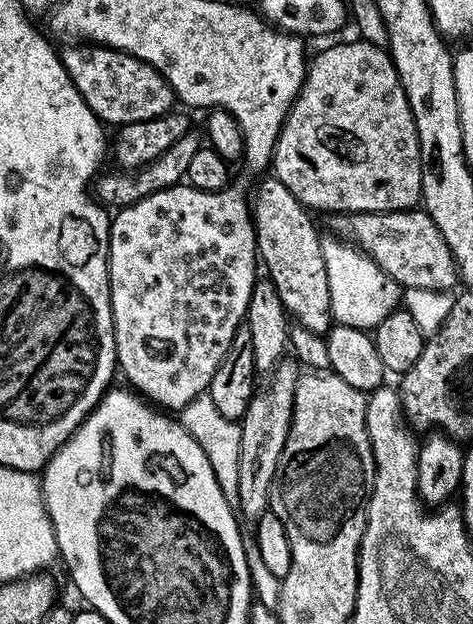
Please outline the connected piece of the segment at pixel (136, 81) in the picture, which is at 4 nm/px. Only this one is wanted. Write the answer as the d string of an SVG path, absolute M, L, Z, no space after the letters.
M67 44L61 57L65 72L73 80L77 92L89 104L100 122L108 127L128 126L141 120L153 120L168 113L176 105L175 91L157 68L137 60L120 50L94 44Z

